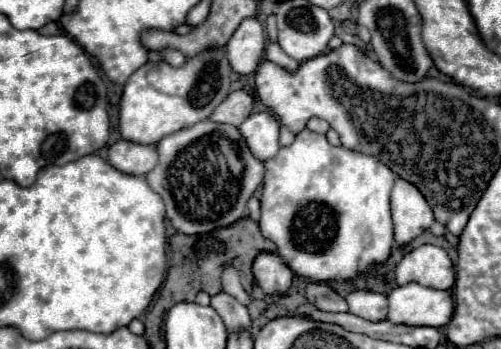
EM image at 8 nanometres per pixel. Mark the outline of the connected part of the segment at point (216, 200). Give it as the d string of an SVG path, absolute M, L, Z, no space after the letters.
M205 119L163 137L157 151L159 163L147 173L147 183L163 197L171 225L185 235L203 235L233 225L245 215L249 197L263 183L265 165L249 151L235 125Z

